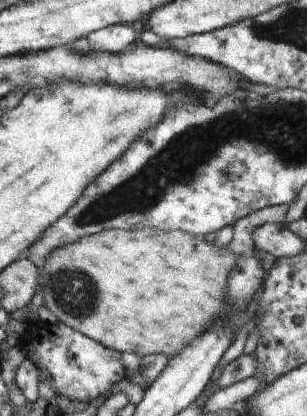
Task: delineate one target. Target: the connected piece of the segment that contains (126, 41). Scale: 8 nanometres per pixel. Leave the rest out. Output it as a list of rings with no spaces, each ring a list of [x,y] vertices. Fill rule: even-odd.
[[[117,24],[99,29],[88,34],[88,46],[90,50],[97,52],[121,52],[138,42],[139,27]]]

